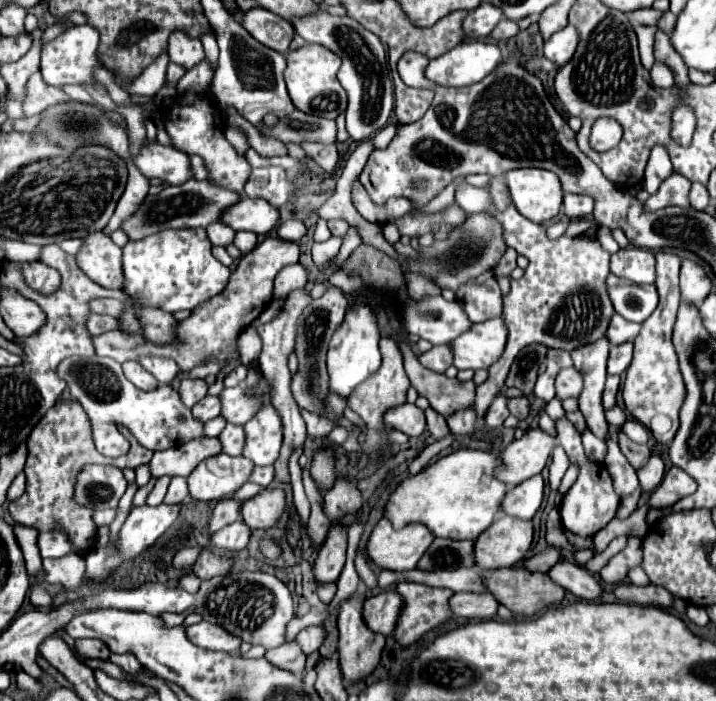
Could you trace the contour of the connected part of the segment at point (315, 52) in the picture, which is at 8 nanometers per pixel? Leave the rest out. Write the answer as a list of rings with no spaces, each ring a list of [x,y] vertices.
[[[304,45],[296,51],[290,51],[286,55],[286,61],[288,61],[288,67],[286,67],[284,79],[288,85],[288,93],[294,101],[294,107],[298,111],[310,113],[314,117],[326,117],[326,119],[336,119],[340,113],[346,111],[348,99],[346,99],[346,91],[336,79],[340,61],[334,51],[322,45]]]

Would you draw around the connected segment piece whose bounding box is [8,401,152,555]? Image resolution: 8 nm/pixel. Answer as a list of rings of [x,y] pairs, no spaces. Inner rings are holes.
[[[58,401],[52,409],[48,409],[26,441],[28,445],[28,461],[24,467],[26,493],[8,505],[10,517],[20,525],[26,525],[38,531],[62,529],[68,533],[72,545],[82,555],[92,551],[92,545],[96,543],[96,525],[92,521],[92,511],[88,507],[74,503],[72,499],[78,469],[86,463],[106,463],[106,465],[116,465],[120,469],[124,467],[136,469],[140,465],[146,465],[152,457],[152,451],[138,445],[136,437],[132,437],[132,433],[128,433],[126,427],[119,425],[118,429],[130,441],[128,455],[116,457],[116,459],[102,457],[96,451],[88,417],[78,401]]]

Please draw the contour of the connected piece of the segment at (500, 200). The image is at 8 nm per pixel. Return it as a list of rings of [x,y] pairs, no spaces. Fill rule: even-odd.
[[[492,177],[490,191],[492,191],[492,197],[494,197],[498,209],[504,209],[506,205],[510,205],[510,195],[508,195],[508,189],[506,189],[502,177]]]

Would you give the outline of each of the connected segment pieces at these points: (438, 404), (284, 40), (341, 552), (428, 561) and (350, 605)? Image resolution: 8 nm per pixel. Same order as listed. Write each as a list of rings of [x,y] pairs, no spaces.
[[[410,345],[400,347],[404,353],[404,367],[412,387],[430,401],[430,407],[444,417],[454,415],[454,411],[474,409],[474,381],[458,381],[448,379],[446,375],[438,375],[428,371],[418,363],[418,357],[412,353]]]
[[[254,7],[244,13],[242,25],[256,41],[262,41],[262,45],[270,49],[278,49],[280,53],[286,53],[290,41],[294,39],[294,29],[290,21],[278,17],[276,13],[270,13],[264,7]]]
[[[336,525],[330,529],[314,563],[316,583],[332,583],[338,579],[346,561],[346,527]]]
[[[436,539],[430,549],[424,553],[418,563],[420,569],[460,569],[476,567],[474,559],[474,541],[454,541],[454,539]]]
[[[354,591],[340,603],[340,613],[338,613],[338,631],[340,631],[340,643],[338,643],[338,653],[340,653],[340,669],[348,681],[358,681],[364,679],[374,671],[374,667],[380,661],[380,653],[384,647],[384,635],[374,633],[362,615],[366,595],[364,591]]]

